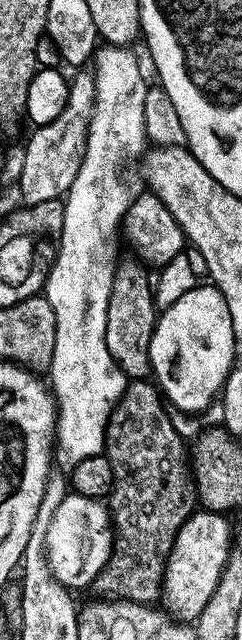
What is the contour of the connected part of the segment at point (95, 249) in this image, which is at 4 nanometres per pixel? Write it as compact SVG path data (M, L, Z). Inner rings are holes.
M103 44L93 55L95 103L89 120L84 160L72 186L62 199L65 224L61 224L59 248L55 251L51 271L47 273L45 297L57 320L57 340L49 371L49 389L55 396L57 407L57 446L58 449L59 446L63 449L64 456L71 464L104 453L111 413L129 381L127 375L120 372L113 356L109 356L109 348L105 344L105 312L109 308L109 292L117 261L115 237L120 237L123 218L137 197L137 189L135 190L130 178L131 157L134 154L142 155L148 145L145 132L145 92L149 82L148 79L143 79L139 58L133 51L134 49L126 46Z

